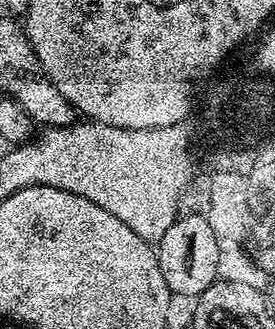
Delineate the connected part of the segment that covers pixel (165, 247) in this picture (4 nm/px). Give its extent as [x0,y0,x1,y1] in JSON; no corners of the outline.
[156,215,218,297]

